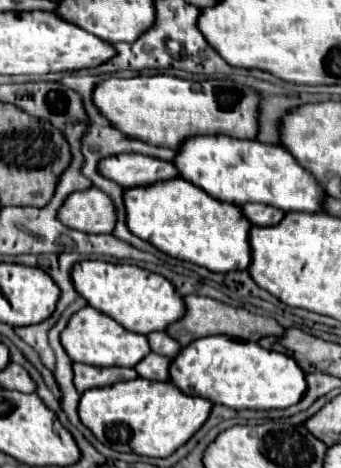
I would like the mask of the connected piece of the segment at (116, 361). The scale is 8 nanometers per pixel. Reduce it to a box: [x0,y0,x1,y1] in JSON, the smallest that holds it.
[61,305,151,367]

